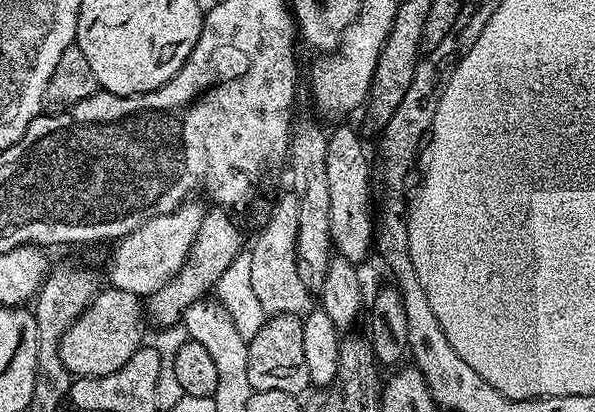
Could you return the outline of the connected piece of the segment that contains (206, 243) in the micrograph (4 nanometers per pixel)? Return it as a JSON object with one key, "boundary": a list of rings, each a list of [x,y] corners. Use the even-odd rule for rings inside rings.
{"boundary":[[[219,207],[212,210],[212,213],[211,210],[204,212],[201,231],[197,231],[197,239],[179,272],[168,278],[160,289],[150,294],[149,317],[159,325],[171,325],[174,321],[176,324],[194,301],[206,298],[214,290],[217,279],[221,279],[221,271],[225,271],[225,267],[229,267],[229,263],[233,263],[235,256],[244,248],[239,229],[227,214],[230,212]]]}

